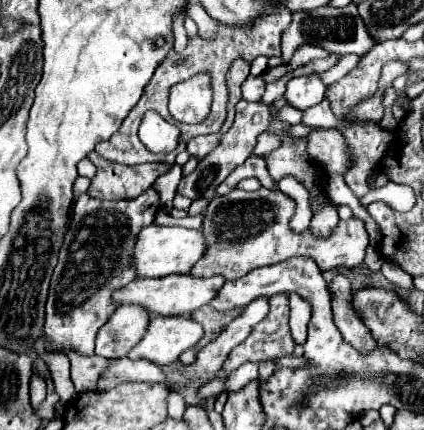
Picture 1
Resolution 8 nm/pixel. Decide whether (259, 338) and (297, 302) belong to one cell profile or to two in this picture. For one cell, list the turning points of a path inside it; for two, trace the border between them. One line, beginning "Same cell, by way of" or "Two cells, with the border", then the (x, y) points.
Two cells, with the border (289, 293), (291, 308), (289, 324), (291, 329), (291, 336), (293, 337), (293, 340), (295, 340), (296, 345)

